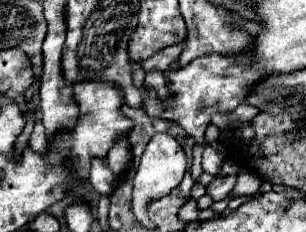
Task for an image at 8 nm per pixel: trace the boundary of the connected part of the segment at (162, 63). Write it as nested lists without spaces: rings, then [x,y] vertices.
[[[182,40],[182,42],[176,42],[174,46],[168,46],[166,50],[160,50],[158,54],[154,54],[152,58],[148,58],[148,60],[142,60],[140,62],[140,66],[144,68],[144,72],[150,72],[150,70],[166,70],[170,64],[174,64],[176,62],[176,58],[180,56],[180,52],[184,50],[184,46],[186,46],[186,40]]]

